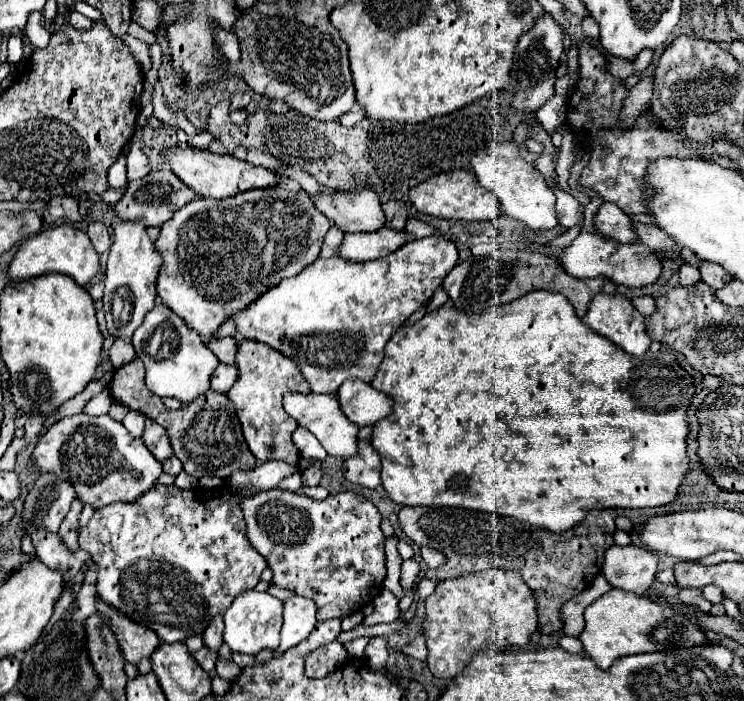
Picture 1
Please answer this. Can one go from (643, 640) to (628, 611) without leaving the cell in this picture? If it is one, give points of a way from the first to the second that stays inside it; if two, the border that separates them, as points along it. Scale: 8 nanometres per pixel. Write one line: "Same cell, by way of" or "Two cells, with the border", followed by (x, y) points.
Same cell, by way of (637, 638)

